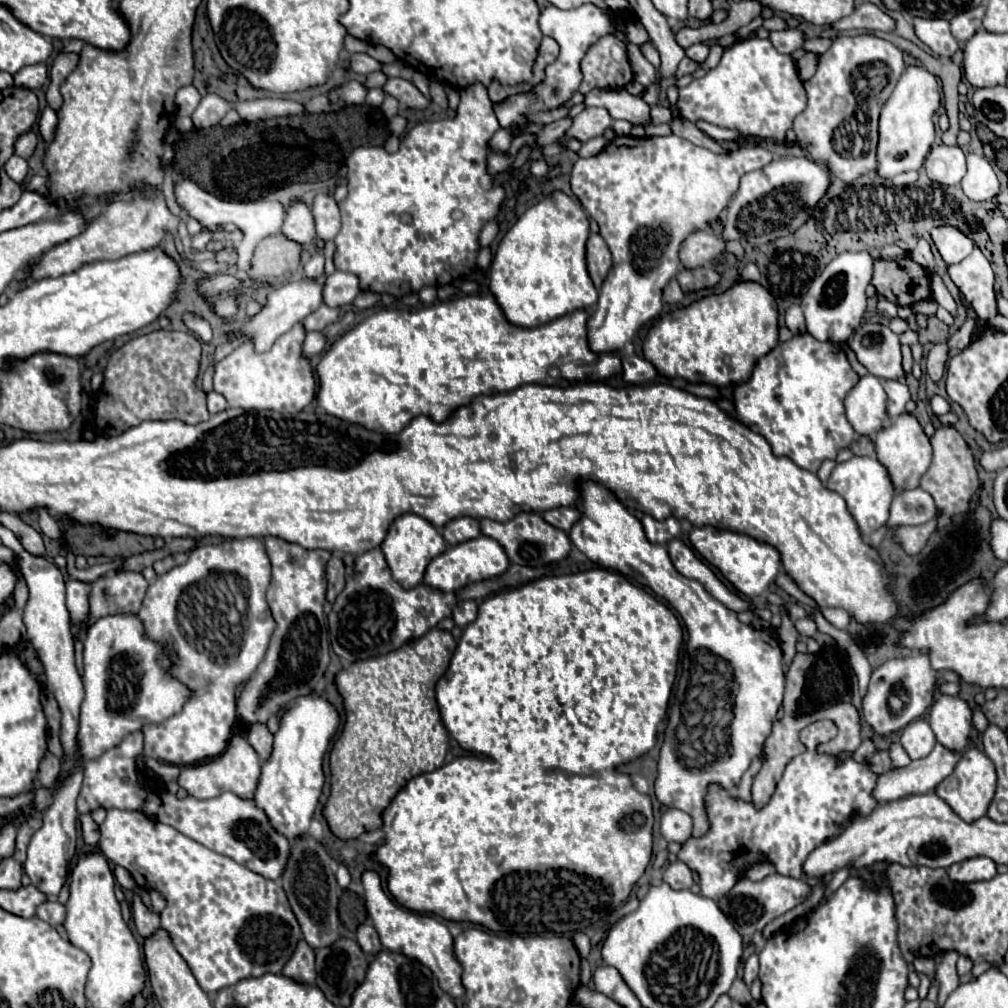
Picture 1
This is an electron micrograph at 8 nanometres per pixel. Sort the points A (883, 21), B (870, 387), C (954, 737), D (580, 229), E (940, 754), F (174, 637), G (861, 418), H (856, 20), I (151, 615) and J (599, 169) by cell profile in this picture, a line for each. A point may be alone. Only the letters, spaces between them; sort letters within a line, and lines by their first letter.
A H
B G
C
D
E
F I
J

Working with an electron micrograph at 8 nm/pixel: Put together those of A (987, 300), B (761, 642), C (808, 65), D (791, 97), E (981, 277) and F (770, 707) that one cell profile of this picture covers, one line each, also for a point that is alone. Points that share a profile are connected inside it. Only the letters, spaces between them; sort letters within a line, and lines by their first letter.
A E
B F
C
D

